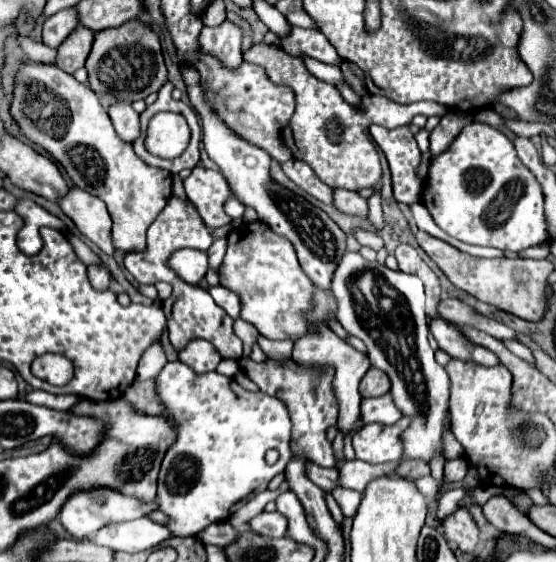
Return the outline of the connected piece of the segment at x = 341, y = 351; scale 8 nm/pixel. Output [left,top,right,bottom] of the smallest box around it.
[292,323,370,433]

